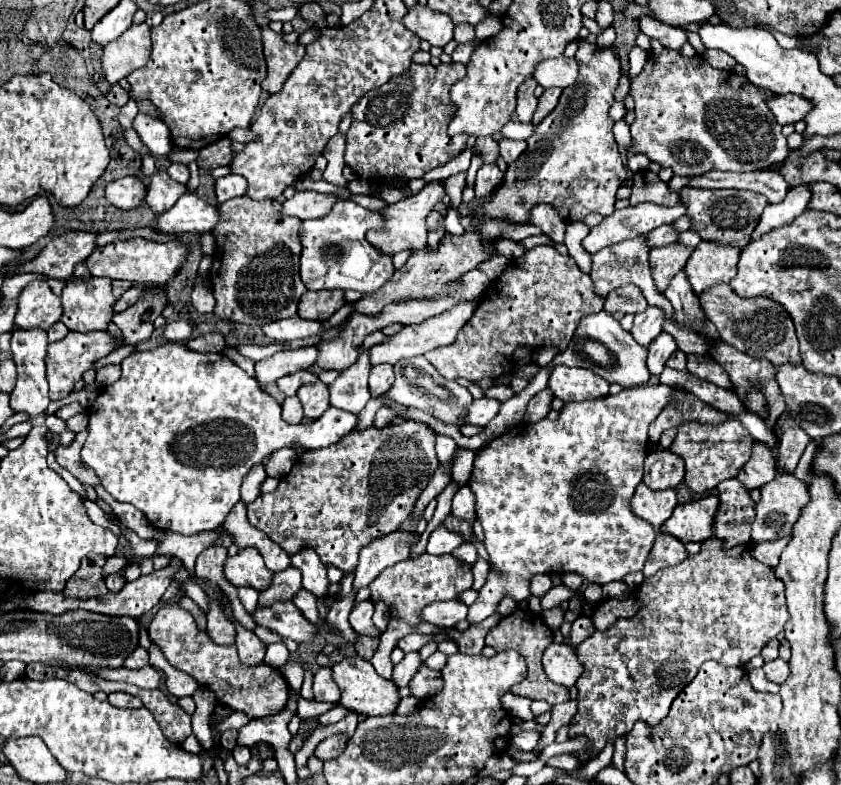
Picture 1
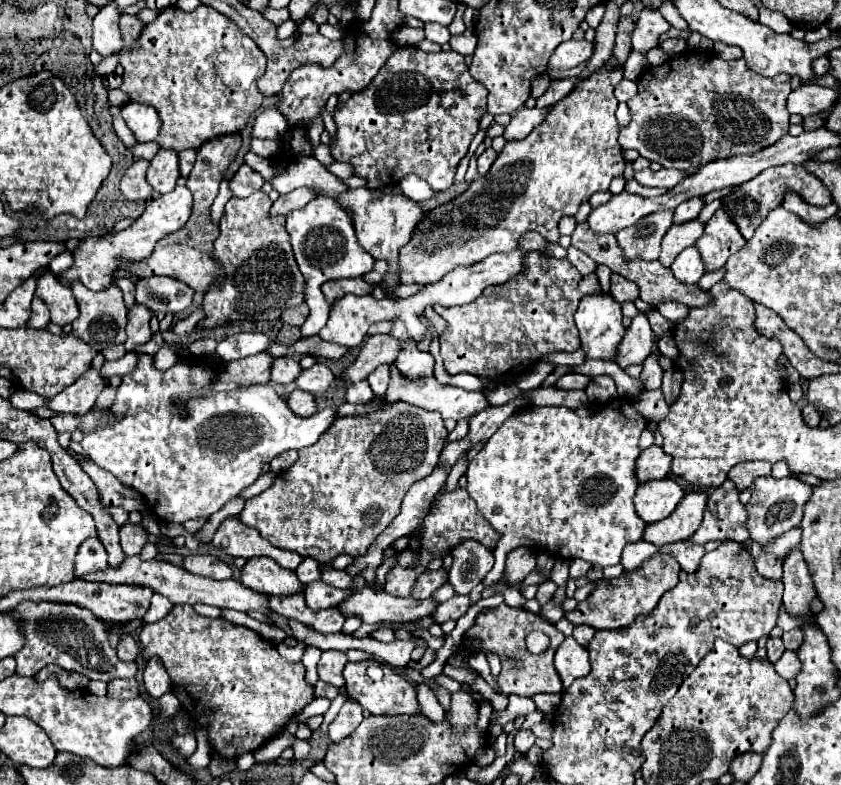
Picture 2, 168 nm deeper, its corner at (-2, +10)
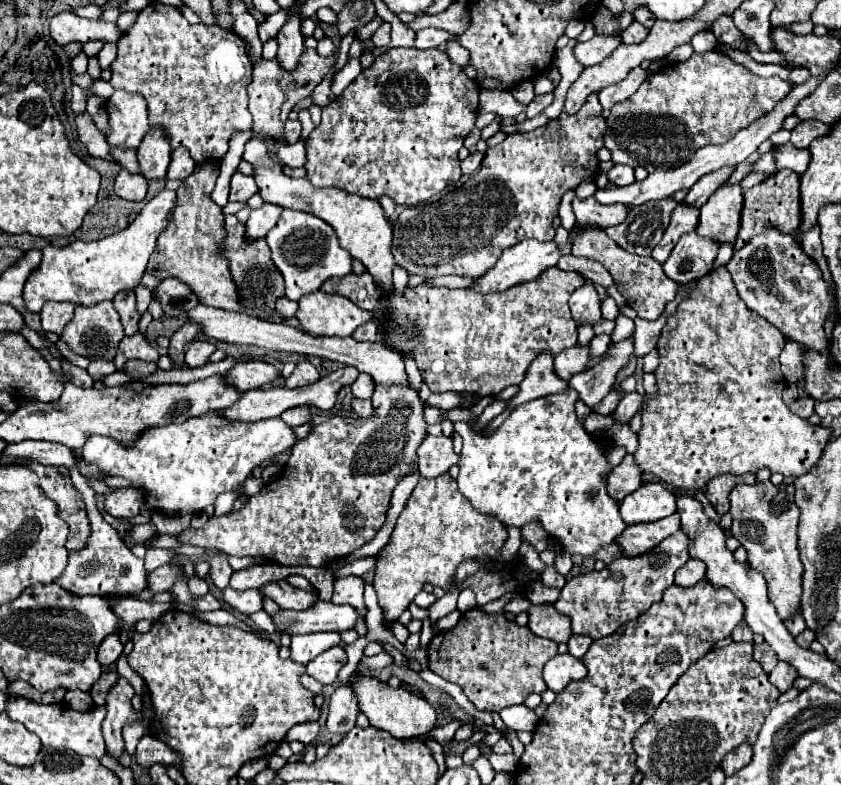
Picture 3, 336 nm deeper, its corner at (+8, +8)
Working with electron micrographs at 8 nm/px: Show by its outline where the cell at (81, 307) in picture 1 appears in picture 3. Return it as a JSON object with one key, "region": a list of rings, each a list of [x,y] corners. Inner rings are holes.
{"region":[[[102,301],[94,307],[76,307],[74,321],[66,325],[62,339],[76,353],[94,359],[114,361],[118,343],[124,337],[120,315],[110,301]]]}

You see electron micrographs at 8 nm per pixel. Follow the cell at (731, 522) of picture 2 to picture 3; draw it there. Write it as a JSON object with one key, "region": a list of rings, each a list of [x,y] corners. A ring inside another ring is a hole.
{"region":[[[674,533],[654,549],[638,557],[618,557],[602,571],[590,571],[572,577],[560,591],[554,607],[572,619],[572,631],[590,639],[602,639],[616,633],[624,623],[640,617],[652,603],[662,601],[664,591],[674,583],[674,573],[688,561],[686,533]]]}

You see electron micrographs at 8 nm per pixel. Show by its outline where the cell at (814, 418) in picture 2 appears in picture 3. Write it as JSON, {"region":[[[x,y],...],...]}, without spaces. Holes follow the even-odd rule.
{"region":[[[800,397],[790,405],[790,411],[802,419],[808,419],[814,413],[814,399],[812,397]]]}

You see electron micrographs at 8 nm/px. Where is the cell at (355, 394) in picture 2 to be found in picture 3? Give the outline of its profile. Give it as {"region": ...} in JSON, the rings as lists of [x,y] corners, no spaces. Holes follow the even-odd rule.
{"region":[[[352,399],[352,409],[358,417],[362,419],[368,419],[374,415],[374,407],[372,407],[372,401],[358,401],[358,399]]]}

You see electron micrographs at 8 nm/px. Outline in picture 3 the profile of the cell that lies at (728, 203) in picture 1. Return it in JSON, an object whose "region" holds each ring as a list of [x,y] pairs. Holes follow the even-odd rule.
{"region":[[[790,169],[776,171],[772,177],[768,177],[764,183],[752,187],[746,191],[744,199],[744,209],[742,209],[742,225],[738,231],[736,239],[736,249],[744,247],[754,235],[764,233],[768,227],[776,227],[782,233],[794,233],[800,225],[800,201],[798,201],[798,187],[800,187],[800,177],[798,173]]]}

